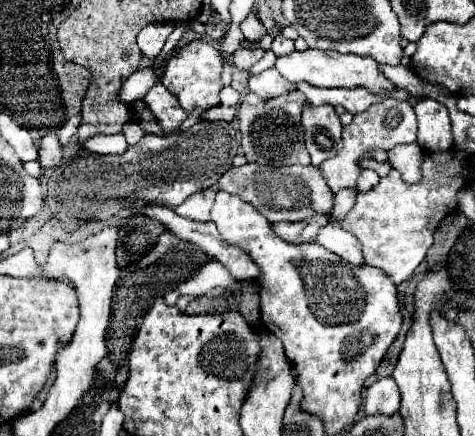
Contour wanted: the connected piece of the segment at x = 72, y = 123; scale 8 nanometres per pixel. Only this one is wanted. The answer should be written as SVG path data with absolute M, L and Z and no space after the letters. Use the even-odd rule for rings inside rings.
M74 115L74 117L70 117L60 129L56 129L56 133L58 133L58 139L60 139L60 145L68 145L72 139L74 139L74 135L76 135L76 131L78 131L78 127L80 127L80 115Z

